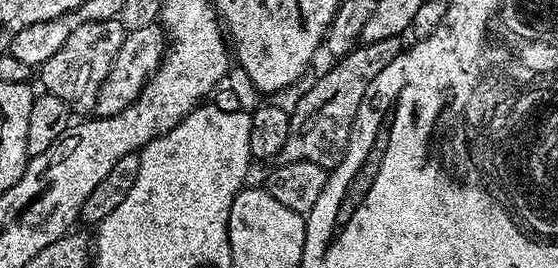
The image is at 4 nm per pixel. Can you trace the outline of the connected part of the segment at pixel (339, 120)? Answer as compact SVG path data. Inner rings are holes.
M400 38L374 40L357 45L347 55L333 61L333 66L297 100L296 107L291 107L290 132L286 144L282 144L279 161L309 162L331 172L342 160L366 88L370 88L374 76L378 76L390 60L400 55L401 49Z

